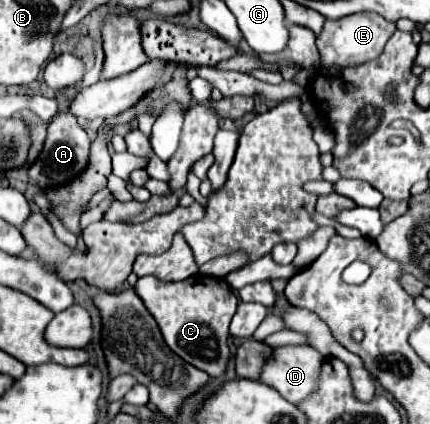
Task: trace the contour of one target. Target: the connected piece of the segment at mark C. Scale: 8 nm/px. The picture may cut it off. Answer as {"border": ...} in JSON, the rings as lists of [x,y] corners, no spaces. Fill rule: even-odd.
{"border":[[[151,275],[139,277],[135,293],[145,303],[147,311],[155,317],[165,343],[183,361],[209,373],[211,377],[223,377],[231,357],[229,351],[229,323],[237,311],[237,297],[225,279],[209,275],[193,275],[191,279],[177,283],[163,283]]]}

